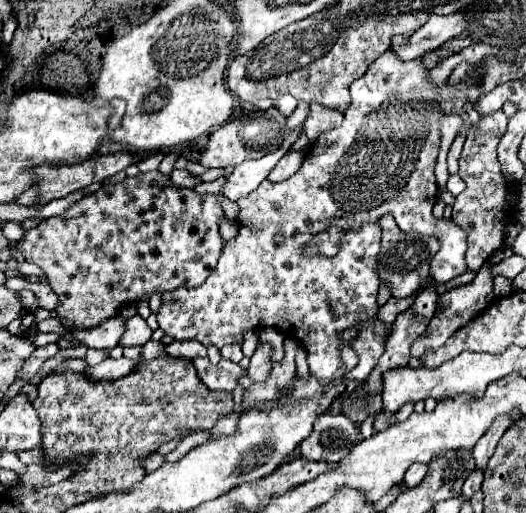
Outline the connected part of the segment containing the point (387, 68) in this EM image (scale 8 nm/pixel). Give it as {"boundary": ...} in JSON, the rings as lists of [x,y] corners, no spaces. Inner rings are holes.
{"boundary":[[[387,51],[369,67],[363,77],[353,81],[351,105],[343,115],[343,125],[319,135],[311,151],[307,151],[301,169],[287,181],[271,183],[265,179],[253,193],[237,201],[237,239],[225,243],[217,269],[205,279],[203,285],[193,289],[175,289],[161,295],[161,307],[157,313],[159,327],[177,341],[197,339],[199,343],[215,345],[217,349],[229,343],[241,345],[243,335],[249,329],[277,327],[285,337],[297,339],[305,347],[311,373],[327,383],[339,369],[339,349],[345,345],[345,341],[337,339],[337,333],[347,327],[361,325],[361,333],[351,341],[351,347],[359,355],[359,365],[347,375],[347,379],[363,383],[383,355],[391,329],[377,319],[379,277],[375,273],[375,259],[381,243],[381,227],[377,225],[379,217],[383,213],[391,213],[405,233],[415,231],[419,235],[431,235],[439,239],[439,251],[431,259],[431,277],[437,283],[447,283],[467,271],[467,233],[457,229],[453,221],[435,219],[431,209],[439,193],[433,173],[439,154],[439,131],[435,125],[443,113],[467,109],[469,75],[457,87],[449,87],[447,83],[439,93],[425,75],[427,69],[421,65],[421,59],[405,63]],[[331,225],[345,231],[345,237],[339,241],[339,253],[333,259],[301,257],[305,243]],[[277,233],[283,235],[283,241],[275,241]]]}

